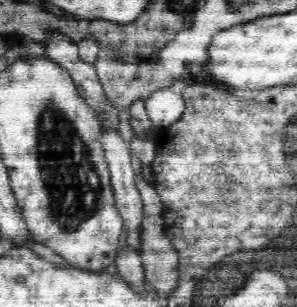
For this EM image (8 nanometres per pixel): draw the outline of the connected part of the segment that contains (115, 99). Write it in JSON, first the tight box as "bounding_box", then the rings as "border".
{"bounding_box":[95,48,174,108],"border":[[[101,48],[95,69],[106,93],[106,98],[117,108],[128,108],[136,100],[146,100],[152,92],[170,87],[174,82],[174,76],[162,65],[160,61],[143,61],[139,67],[136,64],[120,62],[122,56],[120,50],[113,48]]]}

